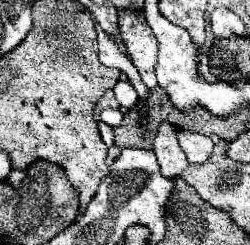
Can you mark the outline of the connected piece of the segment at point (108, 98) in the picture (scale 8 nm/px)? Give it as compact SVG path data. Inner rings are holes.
M107 90L107 92L99 98L99 102L97 102L97 106L95 106L95 112L101 112L101 110L105 110L105 108L115 108L115 110L121 108L119 102L117 102L117 98L115 98L115 94L113 94L113 90Z

